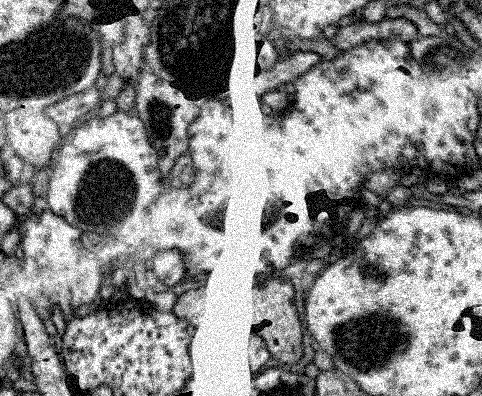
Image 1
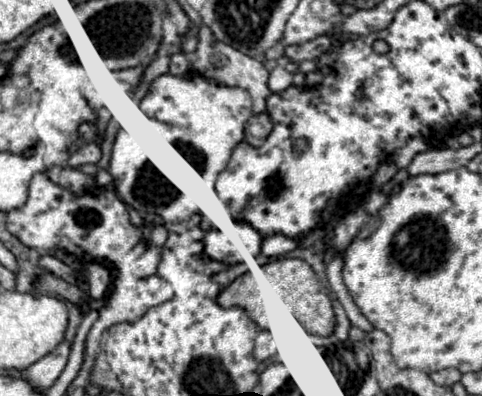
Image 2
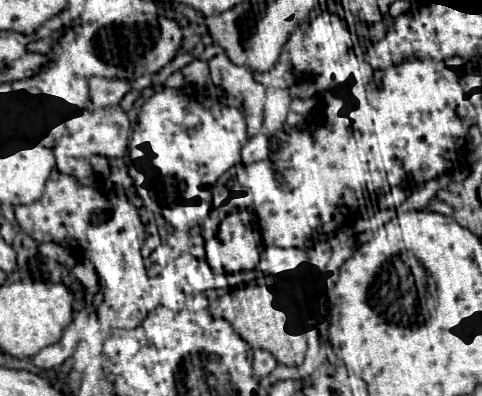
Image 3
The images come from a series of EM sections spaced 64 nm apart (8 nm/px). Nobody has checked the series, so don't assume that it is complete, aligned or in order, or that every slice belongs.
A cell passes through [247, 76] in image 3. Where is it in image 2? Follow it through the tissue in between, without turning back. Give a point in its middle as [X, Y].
[217, 62]

